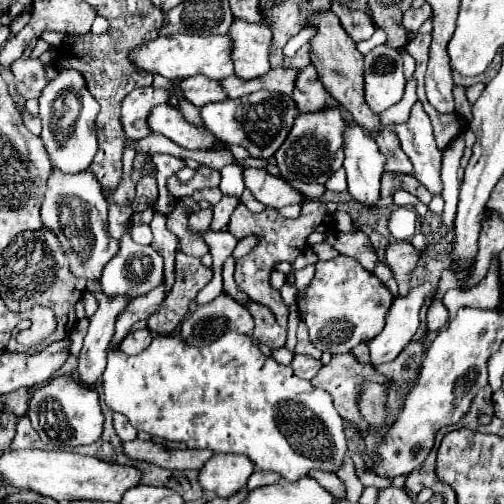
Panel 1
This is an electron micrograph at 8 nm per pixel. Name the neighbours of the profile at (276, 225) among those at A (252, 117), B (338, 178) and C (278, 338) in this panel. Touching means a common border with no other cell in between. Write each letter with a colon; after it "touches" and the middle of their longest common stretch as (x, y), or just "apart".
A: apart
B: apart
C: touches (270, 312)

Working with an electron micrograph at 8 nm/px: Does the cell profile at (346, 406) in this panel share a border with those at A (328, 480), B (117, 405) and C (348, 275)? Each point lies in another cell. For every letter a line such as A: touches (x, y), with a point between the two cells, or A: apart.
A: apart
B: touches (331, 399)
C: touches (341, 353)

